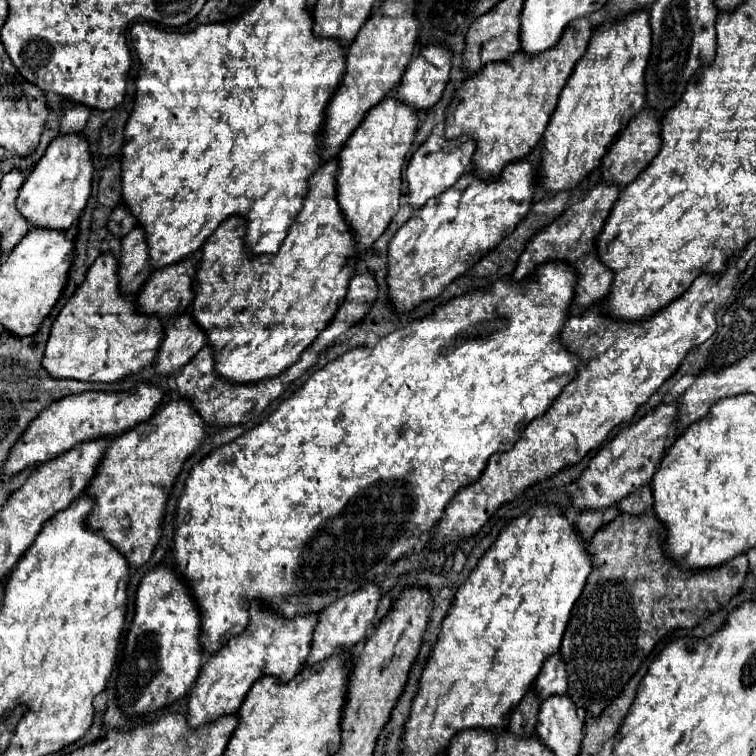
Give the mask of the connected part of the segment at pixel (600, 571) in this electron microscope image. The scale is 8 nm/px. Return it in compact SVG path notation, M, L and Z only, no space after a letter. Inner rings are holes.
M647 512L641 516L629 514L617 516L611 524L603 526L589 542L587 552L593 562L593 572L589 580L595 580L595 584L589 582L579 600L575 602L559 652L569 676L567 696L575 702L577 708L583 708L593 718L601 716L601 712L611 704L611 700L621 694L623 686L639 670L639 666L645 662L645 656L653 652L659 640L663 640L669 632L677 628L695 628L701 620L709 618L711 612L723 608L733 596L741 592L749 572L746 554L738 555L707 572L683 572L677 564L663 556L663 538L665 538L663 524L653 514Z

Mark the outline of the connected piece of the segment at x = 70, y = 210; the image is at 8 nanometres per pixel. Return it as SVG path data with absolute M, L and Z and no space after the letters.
M83 134L57 136L33 168L33 172L25 178L17 196L17 210L31 228L69 230L87 204L87 198L91 194L91 176L93 162L89 144Z

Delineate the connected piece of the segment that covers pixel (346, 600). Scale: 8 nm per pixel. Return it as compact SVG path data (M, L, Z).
M369 582L365 588L353 594L347 594L339 598L335 604L331 604L331 608L325 608L325 612L321 612L317 618L317 626L313 632L313 644L311 644L311 652L309 652L305 666L313 666L321 660L327 660L329 656L333 656L335 650L349 652L357 642L361 642L369 632L369 626L373 624L379 600L381 600L379 586L375 582Z

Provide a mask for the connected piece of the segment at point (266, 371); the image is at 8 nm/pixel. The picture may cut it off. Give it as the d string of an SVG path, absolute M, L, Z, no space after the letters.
M331 160L311 176L307 200L303 200L303 208L299 210L295 224L291 224L279 254L247 258L243 242L245 222L237 216L225 220L201 248L195 270L195 300L191 314L195 316L195 322L205 328L207 344L215 350L215 372L233 384L273 378L295 364L301 352L313 344L323 328L327 328L347 292L347 284L355 274L355 242L335 200L335 170L337 160Z

